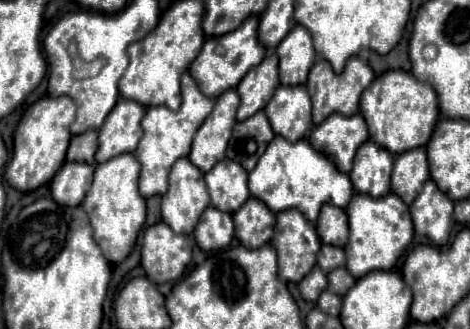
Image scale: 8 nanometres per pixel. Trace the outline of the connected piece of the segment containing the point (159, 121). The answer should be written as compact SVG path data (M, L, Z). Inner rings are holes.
M185 73L181 77L181 95L183 95L183 103L181 103L179 111L171 111L171 109L167 109L163 105L149 107L143 121L141 121L143 139L139 141L135 157L141 163L139 193L143 197L163 195L167 191L167 177L169 177L169 171L171 171L173 163L177 159L189 155L195 131L203 125L203 119L207 119L207 115L211 113L211 107L215 105L213 99L207 99L207 95L203 95L199 91L195 79L189 73Z

